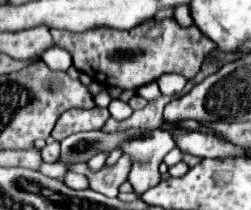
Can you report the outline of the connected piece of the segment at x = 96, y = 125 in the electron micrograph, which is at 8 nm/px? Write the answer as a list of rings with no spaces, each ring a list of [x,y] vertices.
[[[72,108],[70,112],[66,112],[58,118],[58,124],[52,130],[52,138],[60,142],[66,136],[76,134],[76,132],[100,130],[108,118],[110,118],[108,108],[90,108],[90,110]]]

